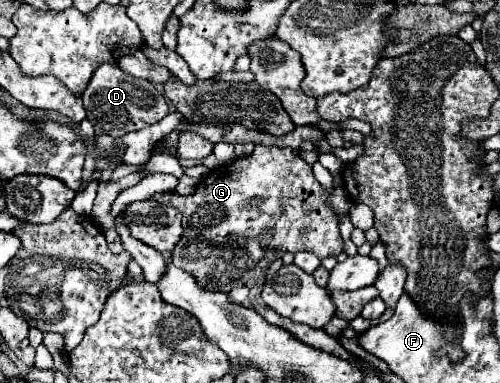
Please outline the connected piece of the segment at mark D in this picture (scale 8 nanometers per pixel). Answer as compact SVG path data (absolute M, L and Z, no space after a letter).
M102 63L102 67L94 71L86 91L82 93L82 99L84 99L86 117L94 125L96 135L110 135L114 139L130 131L154 125L164 115L168 115L168 105L166 97L162 95L162 89L146 79L136 79L124 73L116 63Z

